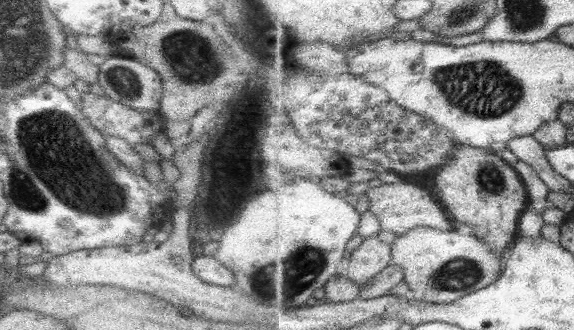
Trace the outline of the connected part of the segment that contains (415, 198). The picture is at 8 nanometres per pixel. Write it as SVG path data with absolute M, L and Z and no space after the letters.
M406 180L399 184L384 184L371 188L366 192L366 196L370 201L368 210L378 216L382 229L396 236L406 235L419 227L431 227L446 232L452 230L452 222L448 219L449 214L440 201L434 200L428 190L412 186Z

